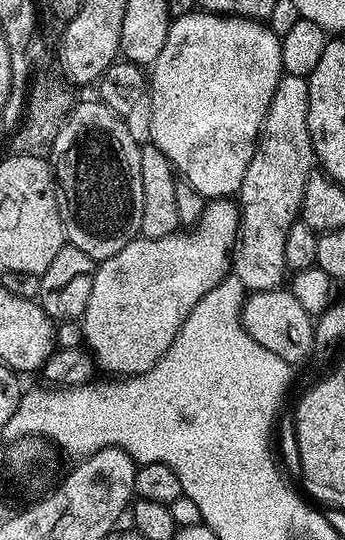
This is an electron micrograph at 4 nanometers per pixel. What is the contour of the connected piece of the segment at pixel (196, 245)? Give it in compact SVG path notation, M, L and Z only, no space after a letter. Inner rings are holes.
M212 199L207 202L204 215L195 226L194 232L177 231L162 239L150 239L149 237L139 236L135 241L126 243L126 247L122 247L122 251L110 255L105 261L97 264L96 274L94 275L94 291L90 291L90 303L86 303L86 311L82 318L82 324L84 327L84 345L88 352L92 354L92 359L101 374L103 372L117 373L117 378L120 379L136 377L139 373L150 371L154 367L154 363L158 363L158 359L162 359L162 355L168 350L170 343L174 343L174 339L178 335L182 323L186 323L190 311L194 311L194 303L198 303L198 299L202 299L202 295L206 295L206 291L210 291L210 287L218 287L220 280L229 276L230 254L237 244L239 223L240 211L235 200Z

